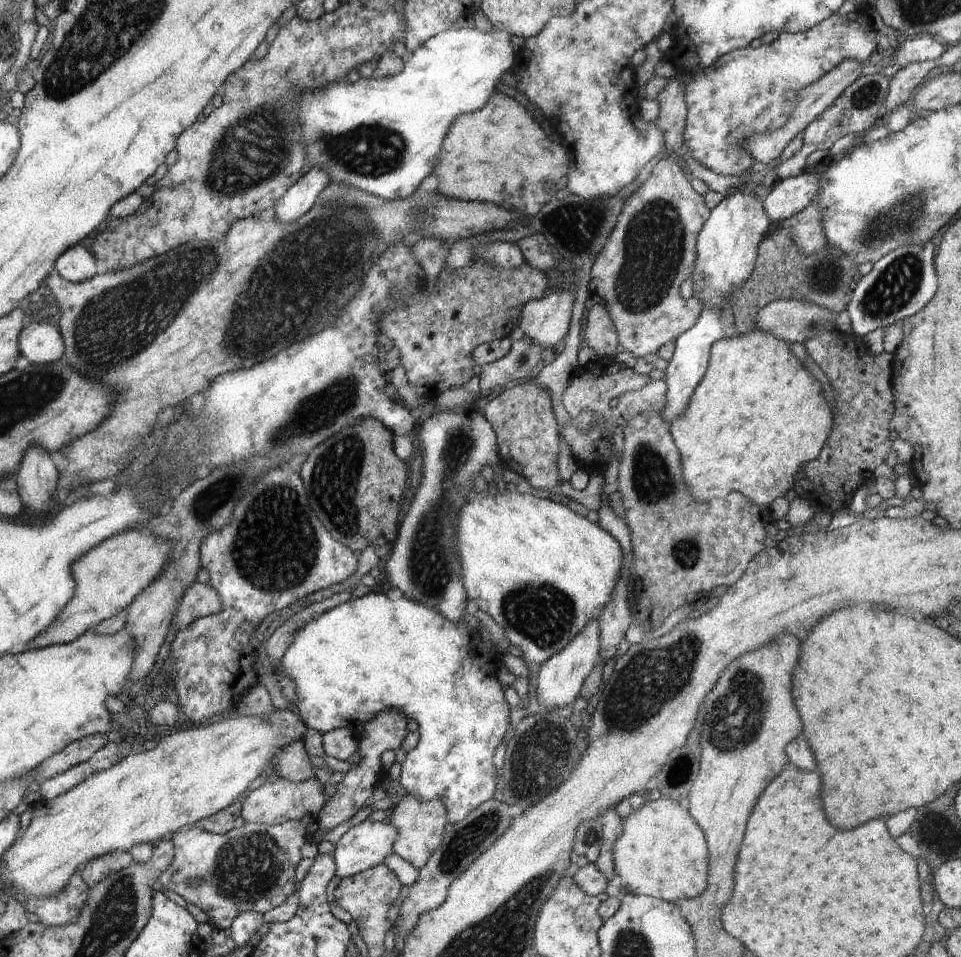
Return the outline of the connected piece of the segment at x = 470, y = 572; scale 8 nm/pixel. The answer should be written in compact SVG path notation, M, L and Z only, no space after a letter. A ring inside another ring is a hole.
M491 487L484 492L476 492L472 489L466 502L464 502L464 506L458 512L454 534L456 534L454 536L454 552L456 552L456 560L460 562L460 576L462 576L462 584L464 584L466 592L468 592L468 598L478 605L479 611L488 613L496 621L496 624L504 630L504 636L506 636L509 644L516 646L522 652L520 659L524 658L526 662L537 665L546 662L558 654L560 650L564 650L574 640L574 636L588 624L588 620L598 616L598 613L610 602L612 592L616 588L616 582L620 578L622 562L624 562L622 548L610 532L602 530L598 524L574 513L569 507L547 499L545 495L520 494L515 489L506 489L504 492Z

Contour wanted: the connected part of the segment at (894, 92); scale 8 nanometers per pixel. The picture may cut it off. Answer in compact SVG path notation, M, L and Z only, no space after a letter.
M936 60L918 61L902 68L889 79L889 90L883 106L887 110L895 111L912 96L914 88L925 80L924 76L936 66Z

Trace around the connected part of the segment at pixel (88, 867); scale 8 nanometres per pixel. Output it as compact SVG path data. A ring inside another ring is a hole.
M110 852L106 856L100 856L100 858L94 858L94 860L86 862L80 873L82 880L86 882L86 886L92 888L94 884L102 882L110 874L120 872L120 870L124 870L134 863L135 861L129 852L114 852L114 854Z

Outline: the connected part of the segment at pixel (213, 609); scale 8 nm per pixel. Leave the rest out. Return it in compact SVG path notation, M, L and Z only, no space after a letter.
M196 581L184 592L180 606L178 606L178 612L172 618L171 629L181 631L199 618L220 614L221 612L222 600L218 596L218 592L209 583Z

